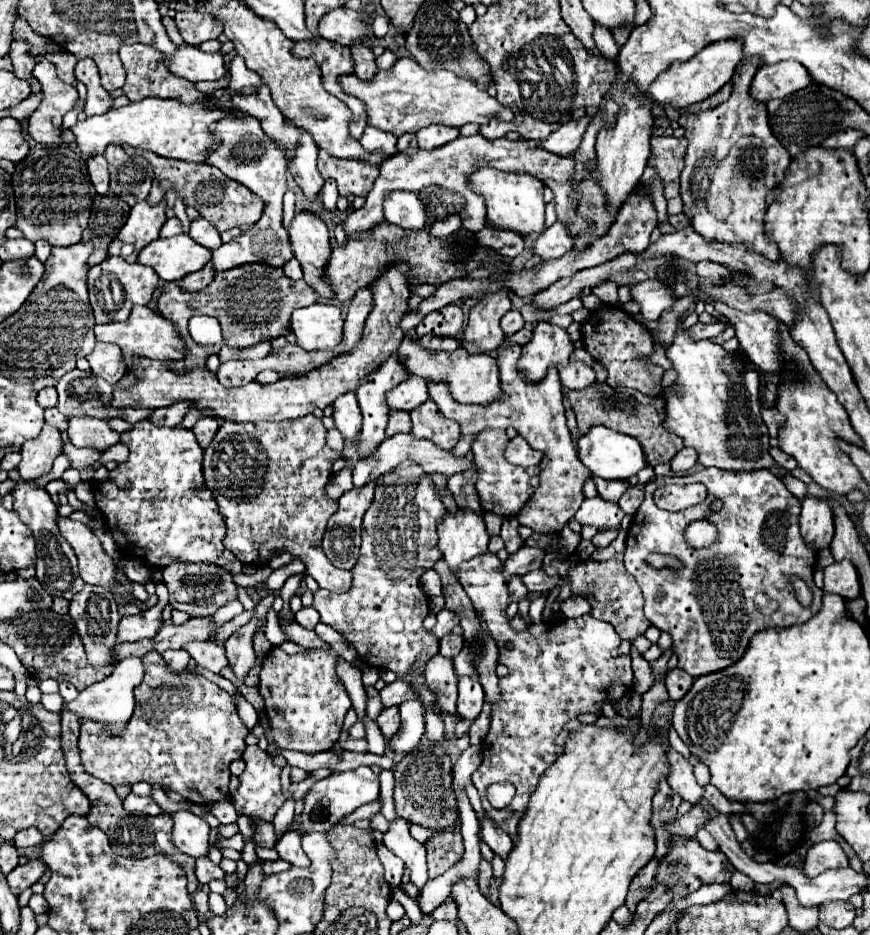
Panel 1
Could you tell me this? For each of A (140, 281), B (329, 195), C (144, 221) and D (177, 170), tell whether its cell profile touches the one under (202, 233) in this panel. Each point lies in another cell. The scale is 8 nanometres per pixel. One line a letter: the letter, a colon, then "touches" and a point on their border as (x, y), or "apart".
A: apart
B: apart
C: apart
D: touches (210, 223)

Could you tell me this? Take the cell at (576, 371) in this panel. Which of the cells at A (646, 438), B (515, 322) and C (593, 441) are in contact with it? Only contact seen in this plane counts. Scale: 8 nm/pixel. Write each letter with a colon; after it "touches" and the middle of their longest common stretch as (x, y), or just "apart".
A: touches (580, 388)
B: apart
C: apart

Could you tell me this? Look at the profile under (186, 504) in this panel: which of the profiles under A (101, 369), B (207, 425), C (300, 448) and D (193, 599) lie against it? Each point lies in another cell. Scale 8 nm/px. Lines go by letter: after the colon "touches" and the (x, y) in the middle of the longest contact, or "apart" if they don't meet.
A: apart
B: touches (197, 439)
C: touches (218, 511)
D: touches (198, 561)

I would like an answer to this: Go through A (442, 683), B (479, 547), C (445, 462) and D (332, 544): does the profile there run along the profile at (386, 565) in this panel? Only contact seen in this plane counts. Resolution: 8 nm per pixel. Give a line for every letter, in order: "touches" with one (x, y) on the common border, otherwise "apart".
A: touches (432, 694)
B: touches (437, 536)
C: touches (401, 463)
D: touches (361, 525)

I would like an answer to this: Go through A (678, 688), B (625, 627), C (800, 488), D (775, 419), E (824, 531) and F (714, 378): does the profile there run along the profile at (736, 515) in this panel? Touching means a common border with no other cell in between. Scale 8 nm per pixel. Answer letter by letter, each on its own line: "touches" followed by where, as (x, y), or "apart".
A: touches (685, 672)
B: touches (640, 589)
C: touches (788, 489)
D: apart
E: touches (800, 530)
F: touches (735, 470)

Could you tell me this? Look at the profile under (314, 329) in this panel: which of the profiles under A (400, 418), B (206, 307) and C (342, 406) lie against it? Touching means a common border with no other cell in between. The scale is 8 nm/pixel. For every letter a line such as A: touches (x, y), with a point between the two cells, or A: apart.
A: apart
B: touches (300, 307)
C: apart

